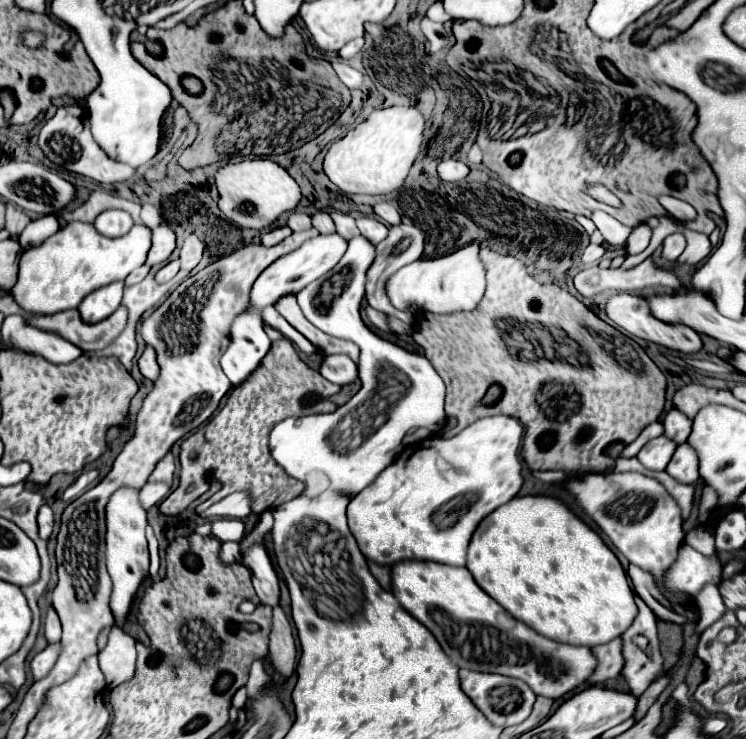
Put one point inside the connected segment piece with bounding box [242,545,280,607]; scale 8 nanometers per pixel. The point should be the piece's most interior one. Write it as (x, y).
(265, 580)

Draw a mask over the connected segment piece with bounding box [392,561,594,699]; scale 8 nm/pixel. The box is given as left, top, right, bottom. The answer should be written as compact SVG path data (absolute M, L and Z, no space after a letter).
M400 561L392 565L392 593L412 617L430 629L458 667L522 679L536 695L548 699L564 697L594 673L590 647L552 641L522 621L504 625L504 609L478 587L466 567L458 569L434 561Z

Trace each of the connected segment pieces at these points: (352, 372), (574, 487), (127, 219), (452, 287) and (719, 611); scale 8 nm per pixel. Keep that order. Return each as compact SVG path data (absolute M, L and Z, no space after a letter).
M328 355L320 365L320 375L336 385L348 385L358 377L356 363L346 355Z
M606 473L570 479L566 487L630 563L650 571L650 575L662 575L678 557L684 541L682 513L656 479L640 473Z
M116 209L100 213L94 221L96 231L104 237L122 237L132 229L132 225L134 225L134 221L132 221L130 213L116 211Z
M470 243L438 259L418 259L390 277L390 301L396 309L412 313L450 315L478 307L486 291L486 269L480 259L480 245Z
M706 585L698 595L696 595L696 605L700 609L700 623L698 631L704 631L710 623L720 619L726 613L726 607L722 603L722 597L718 593L716 585Z

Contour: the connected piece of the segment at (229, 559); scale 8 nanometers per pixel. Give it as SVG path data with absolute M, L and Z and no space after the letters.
M222 542L220 559L223 563L235 563L241 560L241 552L237 542Z

